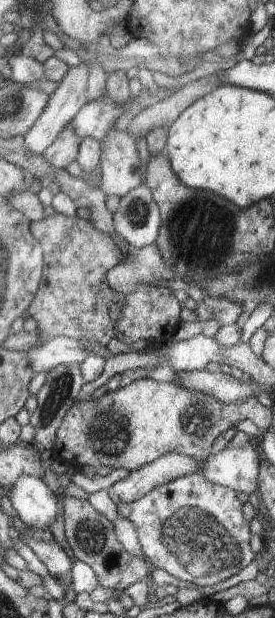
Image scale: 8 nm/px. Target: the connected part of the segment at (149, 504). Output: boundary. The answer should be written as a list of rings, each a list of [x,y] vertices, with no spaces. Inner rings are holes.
[[[201,474],[184,475],[151,489],[147,495],[137,501],[117,503],[116,506],[120,518],[132,521],[133,525],[136,525],[143,556],[151,561],[155,570],[163,569],[181,581],[194,583],[199,589],[225,581],[255,559],[255,553],[249,547],[250,521],[243,517],[241,511],[243,503],[237,499],[236,491],[215,484]]]

